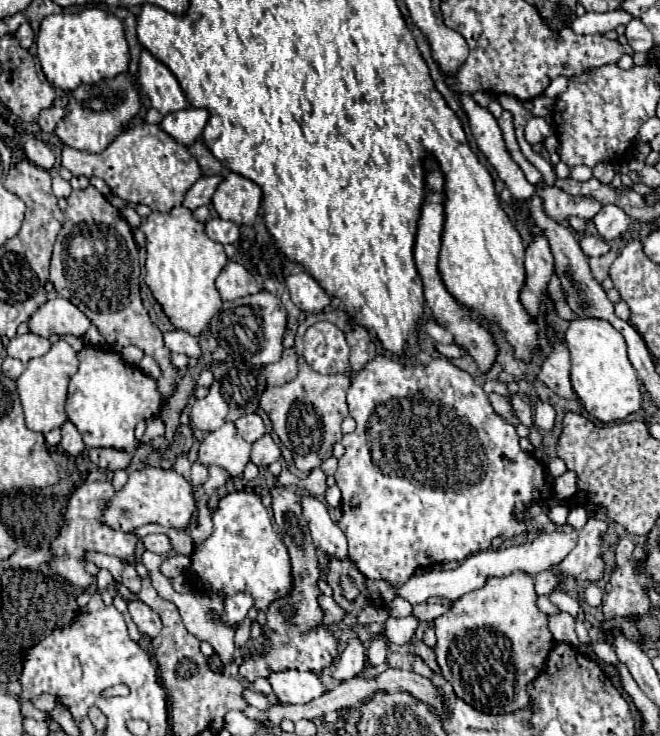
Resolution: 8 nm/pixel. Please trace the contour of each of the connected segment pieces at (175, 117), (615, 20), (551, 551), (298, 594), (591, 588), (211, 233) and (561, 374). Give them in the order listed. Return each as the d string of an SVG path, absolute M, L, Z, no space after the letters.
M184 108L184 110L178 110L178 112L166 114L160 126L174 140L178 140L184 146L190 146L202 134L206 122L208 122L208 112L206 110L202 110L202 108Z
M614 10L614 12L604 12L604 14L584 14L582 18L576 18L572 22L572 30L576 34L606 34L614 30L618 24L628 24L632 20L630 12Z
M572 504L570 506L570 516L568 516L568 524L574 528L574 532L570 534L564 534L564 532L550 532L550 534L540 534L536 536L530 544L518 544L518 546L510 546L510 548L500 548L500 550L484 550L484 552L476 552L472 556L466 558L466 562L462 562L458 568L454 570L430 570L430 572L424 572L424 574L414 574L402 588L394 588L390 586L388 582L384 580L368 580L368 590L370 590L370 598L372 600L378 600L378 602L390 602L394 600L396 596L408 600L412 606L414 604L422 604L426 602L430 596L438 596L438 598L444 598L444 600L458 600L460 596L472 592L472 590L478 590L486 584L488 578L496 576L496 578L502 578L502 576L508 576L512 572L526 572L530 576L542 572L542 570L548 570L552 564L560 564L566 554L574 548L576 544L576 536L580 532L580 528L586 524L588 520L588 514L584 510L582 504Z
M272 488L272 512L274 512L274 522L278 528L282 528L282 542L288 548L290 560L292 560L292 576L294 576L294 588L292 594L286 598L280 598L270 604L266 612L266 656L250 656L244 660L240 666L240 676L246 680L254 682L258 676L268 676L270 670L286 670L286 668L296 668L296 670L310 670L310 672L320 672L332 660L338 656L338 644L334 636L330 634L328 628L320 626L322 620L322 610L318 604L318 594L320 590L316 588L316 580L322 576L318 556L316 556L316 546L310 538L310 530L306 520L302 518L302 508L298 504L298 494L292 492L290 488Z
M588 584L586 588L584 588L584 602L588 604L588 606L600 606L602 604L602 596L604 596L604 592L602 592L602 588L600 586L596 586L596 584Z
M222 218L208 220L206 222L206 234L208 234L208 238L212 238L214 242L220 242L220 244L234 244L240 238L238 224L222 220Z
M554 342L550 346L548 356L538 374L538 380L542 380L560 398L566 398L566 400L576 398L576 392L572 390L572 384L570 384L570 354L564 342Z

